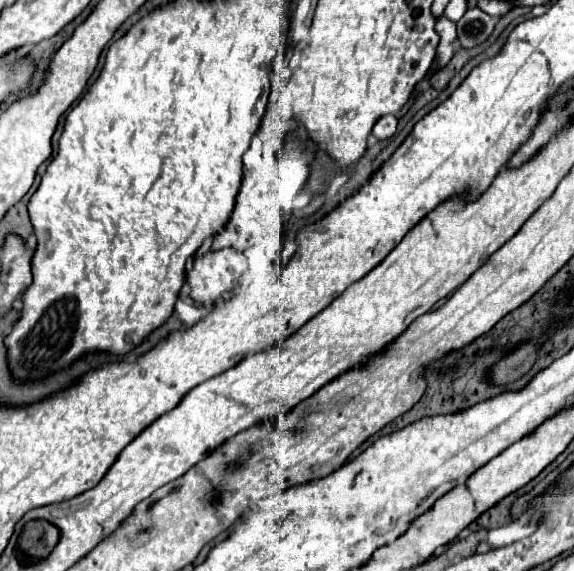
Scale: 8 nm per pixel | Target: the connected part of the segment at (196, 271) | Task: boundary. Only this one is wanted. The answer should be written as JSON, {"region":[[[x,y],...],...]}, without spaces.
{"region":[[[233,247],[195,257],[193,269],[187,273],[191,297],[201,305],[213,303],[225,291],[233,289],[235,279],[239,279],[245,269],[245,255]]]}

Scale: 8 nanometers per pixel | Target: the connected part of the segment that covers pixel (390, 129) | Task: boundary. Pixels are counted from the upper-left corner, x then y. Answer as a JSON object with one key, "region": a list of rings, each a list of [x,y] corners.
{"region":[[[385,115],[385,117],[379,117],[377,123],[373,125],[373,135],[377,139],[387,139],[395,133],[395,127],[397,127],[397,117],[395,115]]]}

